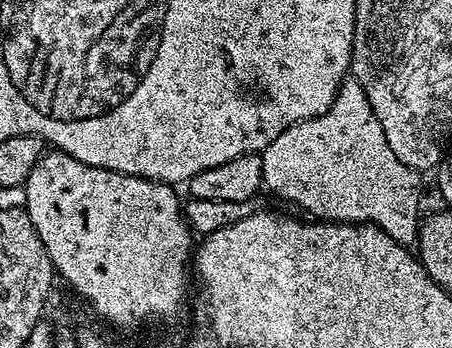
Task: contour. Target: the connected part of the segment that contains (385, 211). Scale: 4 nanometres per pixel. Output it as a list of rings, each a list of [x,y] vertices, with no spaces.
[[[352,83],[341,85],[334,103],[330,103],[325,113],[292,125],[262,150],[265,190],[273,189],[282,200],[293,201],[298,208],[308,212],[305,214],[316,219],[376,225],[400,245],[411,246],[420,231],[420,177],[417,170],[406,167],[406,163],[402,163],[398,155],[390,151],[386,131],[382,131],[382,123],[378,115],[374,115],[370,99],[366,99],[366,91]]]

